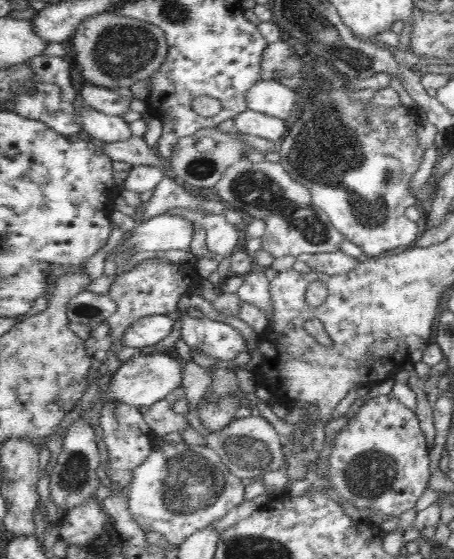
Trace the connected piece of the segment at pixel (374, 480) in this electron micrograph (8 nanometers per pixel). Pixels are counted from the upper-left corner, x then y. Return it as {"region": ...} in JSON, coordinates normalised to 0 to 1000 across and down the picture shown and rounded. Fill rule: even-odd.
{"region":[[[866,703],[837,707],[797,725],[782,744],[736,776],[738,794],[725,816],[725,857],[738,878],[780,907],[819,911],[837,921],[850,921],[855,928],[881,927],[912,909],[949,855],[947,803],[938,801],[934,773],[921,757],[921,742],[881,721]]]}

